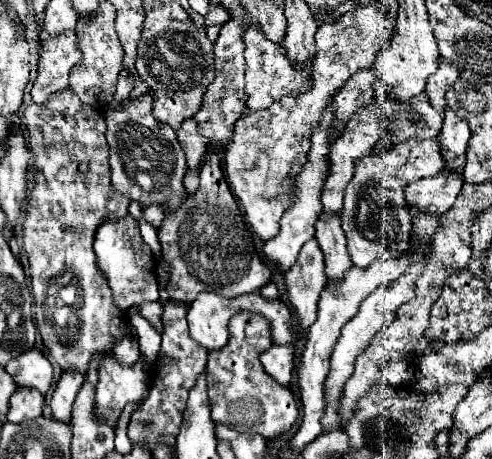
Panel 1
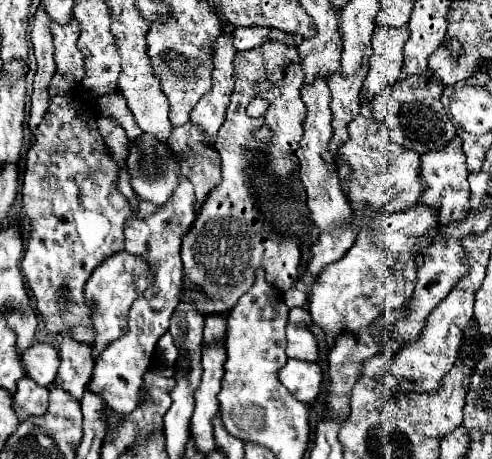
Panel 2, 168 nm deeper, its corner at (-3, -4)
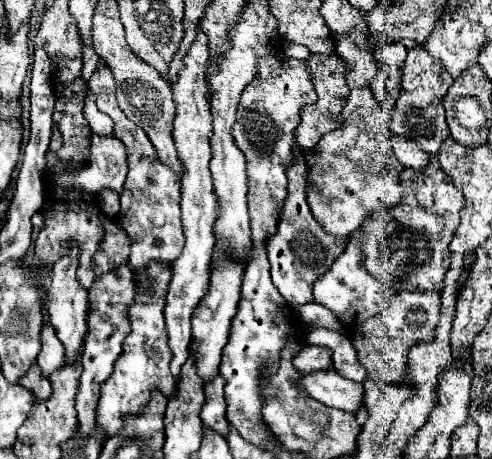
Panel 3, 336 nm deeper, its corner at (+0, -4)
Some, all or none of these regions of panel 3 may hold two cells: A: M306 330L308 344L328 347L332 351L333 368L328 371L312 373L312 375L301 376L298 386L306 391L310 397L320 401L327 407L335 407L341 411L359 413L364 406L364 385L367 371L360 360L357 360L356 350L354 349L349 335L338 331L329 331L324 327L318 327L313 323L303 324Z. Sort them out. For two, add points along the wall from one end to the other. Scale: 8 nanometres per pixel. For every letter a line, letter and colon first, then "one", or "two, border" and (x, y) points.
A: two, border (333, 367), (336, 372), (345, 378), (362, 382)

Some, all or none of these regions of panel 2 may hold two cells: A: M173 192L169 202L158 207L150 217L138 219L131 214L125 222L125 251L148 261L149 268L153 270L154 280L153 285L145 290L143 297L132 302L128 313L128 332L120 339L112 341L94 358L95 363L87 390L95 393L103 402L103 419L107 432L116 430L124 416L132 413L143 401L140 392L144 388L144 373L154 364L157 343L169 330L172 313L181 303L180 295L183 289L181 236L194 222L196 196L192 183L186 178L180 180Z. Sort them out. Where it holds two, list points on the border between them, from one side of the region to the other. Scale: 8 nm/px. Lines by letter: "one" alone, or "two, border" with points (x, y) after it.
A: one

